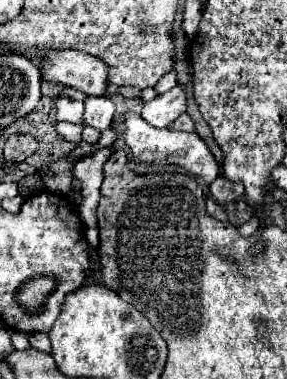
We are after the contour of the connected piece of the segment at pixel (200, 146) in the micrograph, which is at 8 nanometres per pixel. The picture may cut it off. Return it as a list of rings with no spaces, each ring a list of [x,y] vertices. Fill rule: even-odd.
[[[125,113],[125,131],[123,139],[127,147],[131,149],[133,161],[137,165],[177,165],[189,171],[191,175],[201,177],[207,185],[211,185],[219,177],[219,165],[203,139],[197,133],[183,133],[183,131],[173,131],[169,127],[165,129],[155,129],[149,123],[145,123],[137,113]]]

